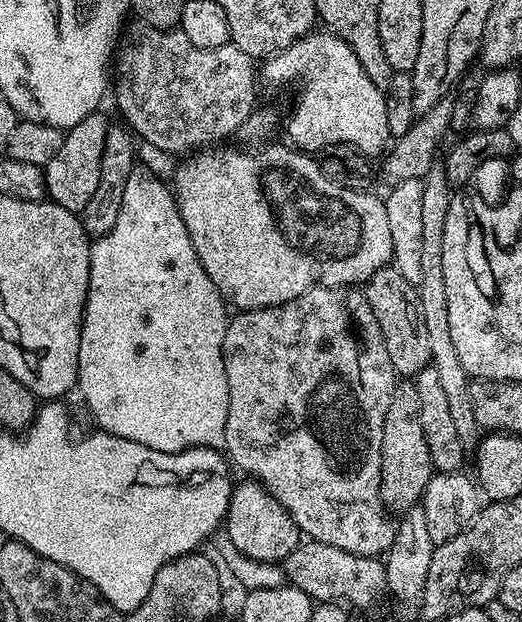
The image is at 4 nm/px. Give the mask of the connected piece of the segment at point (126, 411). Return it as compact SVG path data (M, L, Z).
M133 164L130 177L122 188L122 208L118 208L118 220L114 220L114 228L110 232L99 235L91 243L90 284L88 299L84 305L84 319L80 329L78 344L78 391L84 397L90 413L96 417L95 425L107 434L122 436L126 440L134 440L134 444L142 444L146 448L154 448L158 452L178 452L189 450L191 446L207 446L210 450L224 450L226 440L226 412L230 408L230 392L224 367L222 344L226 336L226 328L230 321L229 307L224 297L218 292L216 285L206 276L206 268L198 260L198 252L194 252L194 244L190 240L190 232L186 232L186 224L182 220L180 210L169 183L163 177L155 175L150 168L141 164Z

